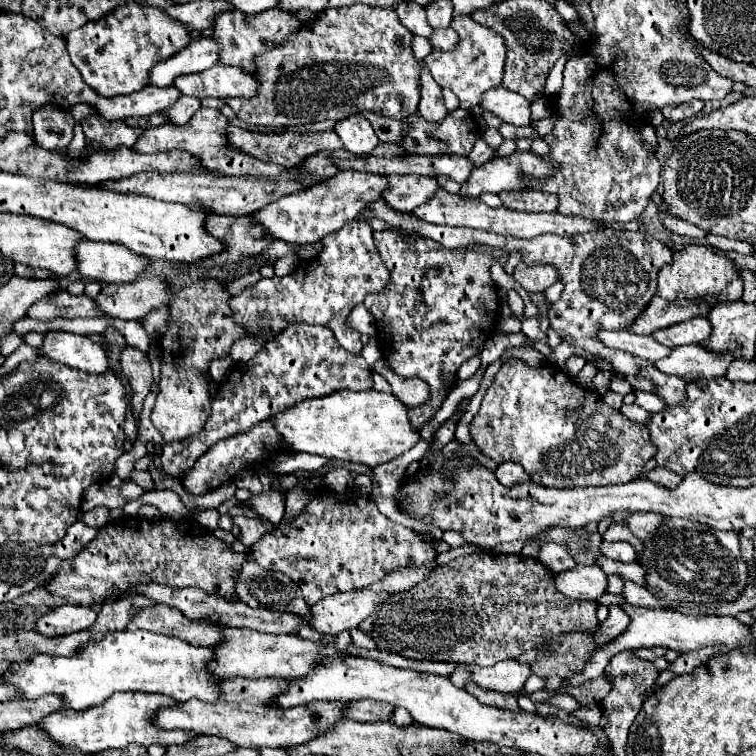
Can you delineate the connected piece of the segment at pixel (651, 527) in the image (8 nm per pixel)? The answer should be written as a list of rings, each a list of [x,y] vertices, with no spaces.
[[[633,513],[629,517],[625,517],[625,523],[627,523],[627,529],[639,537],[639,539],[649,539],[649,535],[653,535],[653,531],[657,531],[655,527],[661,525],[665,517],[657,515],[657,513]]]

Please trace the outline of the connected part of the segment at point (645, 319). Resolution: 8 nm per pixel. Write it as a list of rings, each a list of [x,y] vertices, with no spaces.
[[[655,295],[651,303],[645,307],[645,311],[635,319],[635,323],[631,323],[629,331],[639,335],[651,335],[657,329],[671,327],[685,319],[705,317],[711,307],[713,307],[711,299],[699,299],[699,303],[691,303],[691,301],[665,303],[659,295]]]

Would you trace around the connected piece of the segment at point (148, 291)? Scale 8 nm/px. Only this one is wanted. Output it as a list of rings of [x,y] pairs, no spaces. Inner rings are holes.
[[[139,277],[135,283],[121,283],[121,285],[103,285],[101,293],[95,297],[99,311],[107,317],[117,319],[135,319],[139,321],[149,311],[159,309],[161,305],[169,303],[169,287],[163,277]]]

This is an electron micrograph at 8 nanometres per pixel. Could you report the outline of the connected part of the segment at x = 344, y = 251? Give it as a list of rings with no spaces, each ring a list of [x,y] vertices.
[[[355,219],[335,235],[327,235],[323,245],[325,247],[317,259],[299,263],[291,275],[259,279],[241,295],[229,299],[229,307],[235,311],[235,323],[243,323],[243,327],[247,327],[247,337],[255,335],[265,339],[267,335],[267,343],[281,335],[289,323],[309,323],[331,329],[341,347],[351,353],[361,353],[361,335],[353,327],[347,327],[347,315],[355,305],[363,303],[367,293],[385,291],[387,283],[391,283],[389,271],[379,259],[369,223]]]

